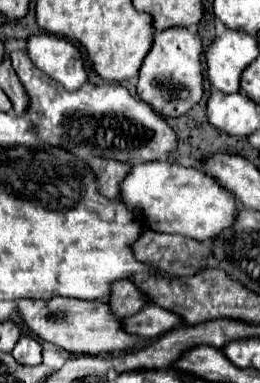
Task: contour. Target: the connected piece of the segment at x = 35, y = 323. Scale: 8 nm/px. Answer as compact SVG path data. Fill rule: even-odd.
M52 297L48 301L22 299L18 301L18 313L22 323L40 339L76 353L76 355L100 355L110 351L122 351L134 347L140 337L124 333L120 319L116 319L104 301L82 301L70 297ZM124 341L124 347L122 347Z

